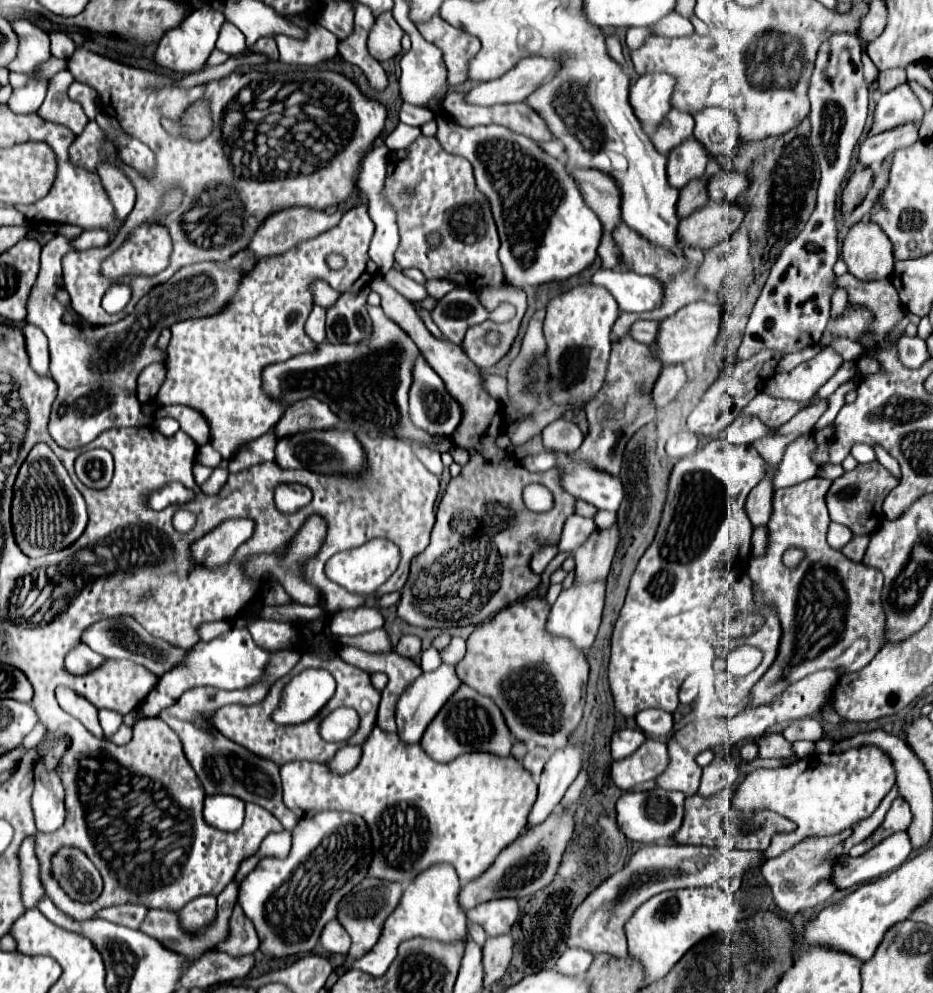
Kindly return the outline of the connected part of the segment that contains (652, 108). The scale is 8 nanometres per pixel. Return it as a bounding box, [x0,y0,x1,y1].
[630,75,674,129]

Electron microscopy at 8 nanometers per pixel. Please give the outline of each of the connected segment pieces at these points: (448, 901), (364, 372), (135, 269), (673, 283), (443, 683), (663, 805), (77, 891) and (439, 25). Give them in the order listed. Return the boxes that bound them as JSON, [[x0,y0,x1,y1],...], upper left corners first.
[[352,863,466,977],[262,307,446,447],[100,223,172,281],[611,223,702,342],[396,665,462,745],[616,789,684,843],[52,847,102,903],[422,15,480,87]]

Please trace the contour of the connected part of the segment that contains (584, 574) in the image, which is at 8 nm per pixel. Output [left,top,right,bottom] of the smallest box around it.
[574,523,620,583]

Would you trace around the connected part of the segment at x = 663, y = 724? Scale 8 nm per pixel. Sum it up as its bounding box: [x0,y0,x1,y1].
[636,709,674,737]

